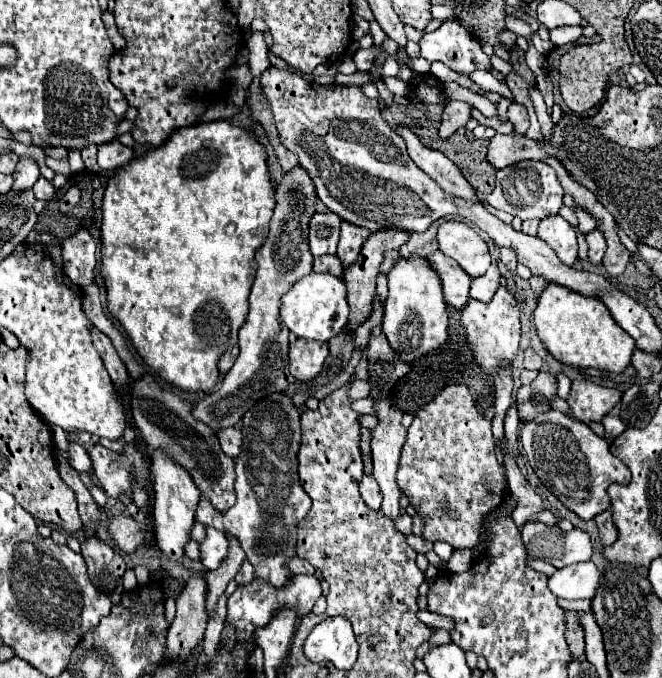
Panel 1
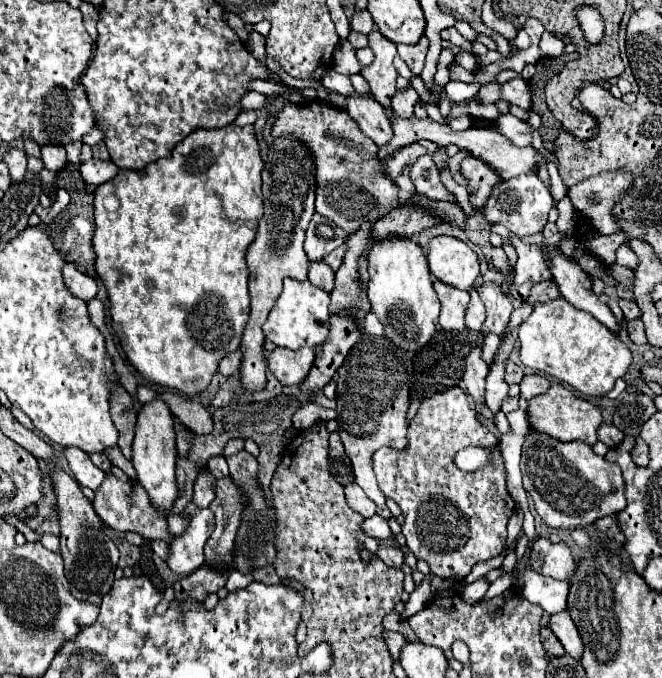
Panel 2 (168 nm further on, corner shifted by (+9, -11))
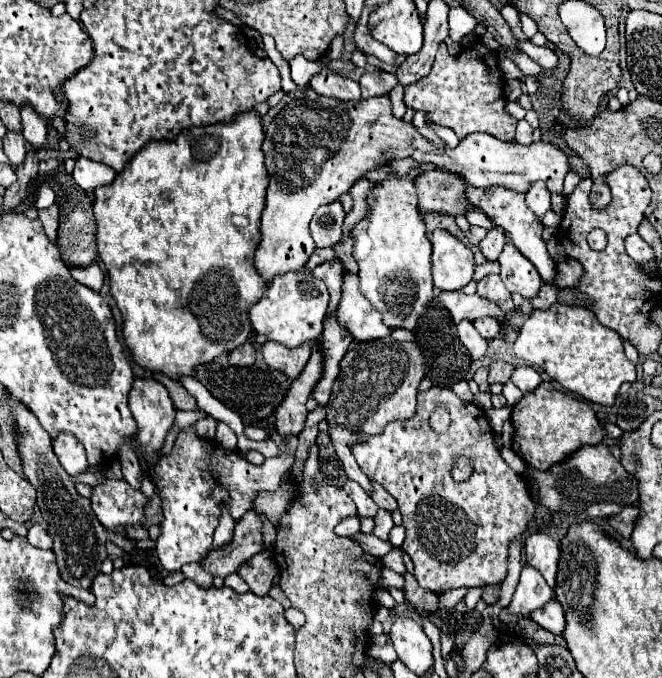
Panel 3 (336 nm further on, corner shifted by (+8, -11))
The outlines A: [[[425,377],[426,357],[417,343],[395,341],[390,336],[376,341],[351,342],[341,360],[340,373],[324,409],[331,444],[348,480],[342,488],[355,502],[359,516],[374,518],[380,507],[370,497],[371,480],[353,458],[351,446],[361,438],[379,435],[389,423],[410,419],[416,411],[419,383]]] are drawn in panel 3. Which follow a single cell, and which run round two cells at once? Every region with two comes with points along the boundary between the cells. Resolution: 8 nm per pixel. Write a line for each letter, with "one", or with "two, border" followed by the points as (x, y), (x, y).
A: two, border (348, 480), (353, 479), (369, 494)

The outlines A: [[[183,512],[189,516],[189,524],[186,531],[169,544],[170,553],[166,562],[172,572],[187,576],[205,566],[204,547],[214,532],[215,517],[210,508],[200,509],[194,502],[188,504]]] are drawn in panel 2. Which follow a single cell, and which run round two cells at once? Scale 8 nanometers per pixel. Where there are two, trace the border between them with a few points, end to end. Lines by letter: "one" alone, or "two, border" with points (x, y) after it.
A: one

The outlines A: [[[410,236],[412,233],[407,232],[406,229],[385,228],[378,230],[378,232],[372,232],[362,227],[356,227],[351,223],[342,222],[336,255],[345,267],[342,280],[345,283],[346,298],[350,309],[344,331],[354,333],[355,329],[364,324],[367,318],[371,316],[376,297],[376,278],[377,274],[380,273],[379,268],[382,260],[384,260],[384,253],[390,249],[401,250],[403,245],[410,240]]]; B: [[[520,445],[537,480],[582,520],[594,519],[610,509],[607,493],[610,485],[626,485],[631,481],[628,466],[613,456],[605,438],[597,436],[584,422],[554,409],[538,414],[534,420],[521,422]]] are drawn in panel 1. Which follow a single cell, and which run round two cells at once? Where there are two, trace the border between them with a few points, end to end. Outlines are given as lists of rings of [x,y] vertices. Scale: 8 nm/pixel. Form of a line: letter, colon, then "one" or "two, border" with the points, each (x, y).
A: two, border (372, 232), (362, 243), (355, 259), (345, 267)
B: one

